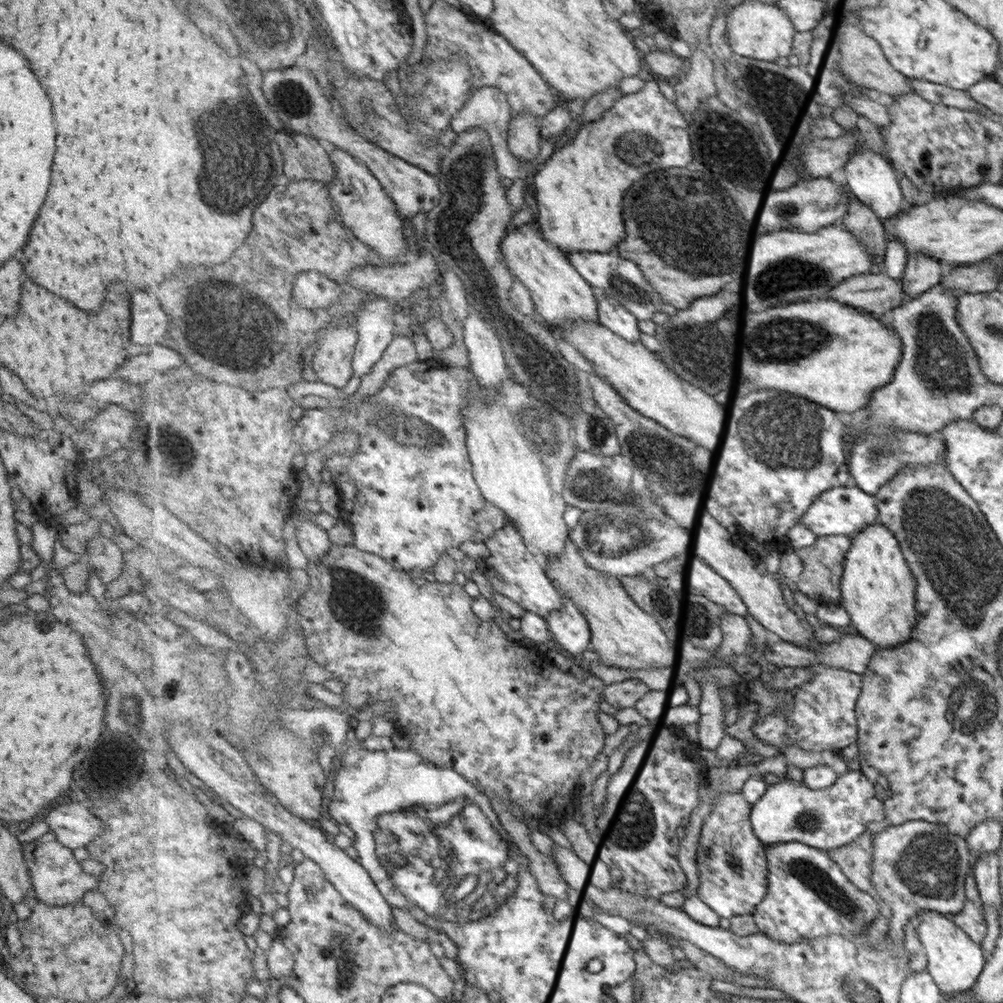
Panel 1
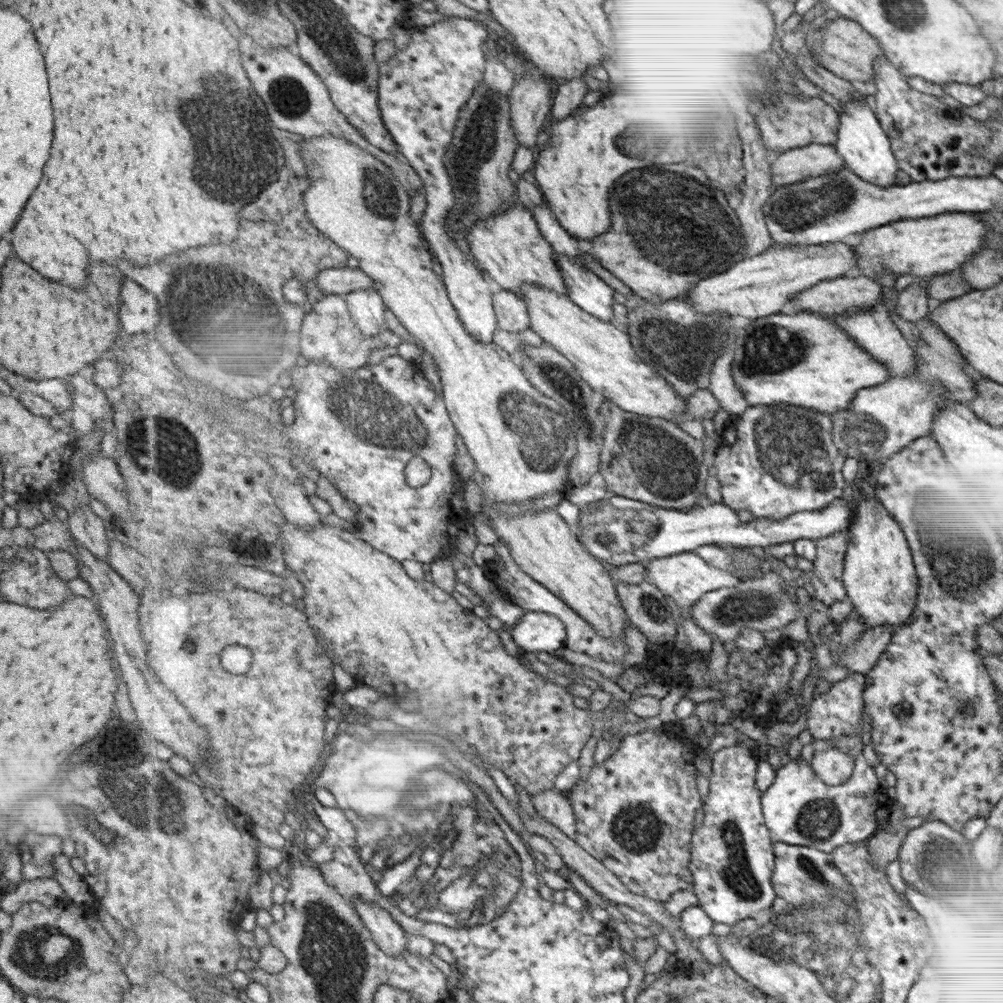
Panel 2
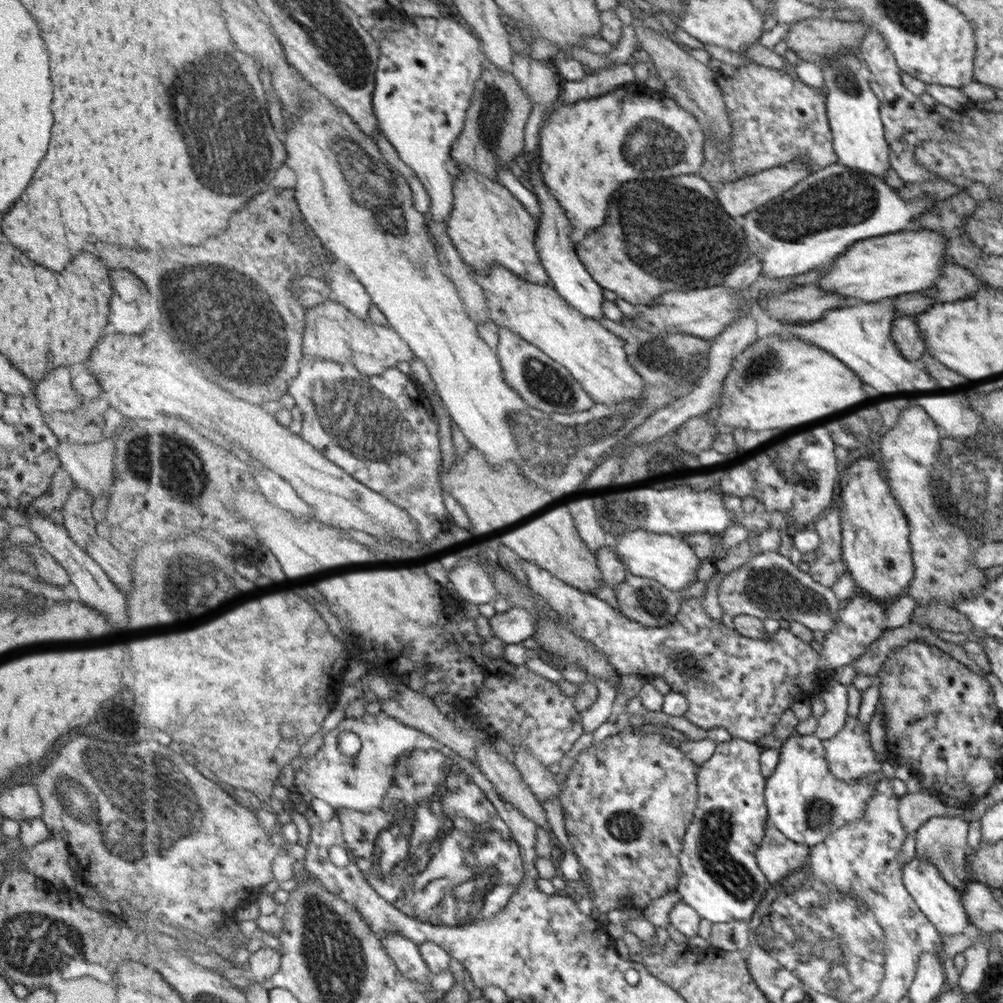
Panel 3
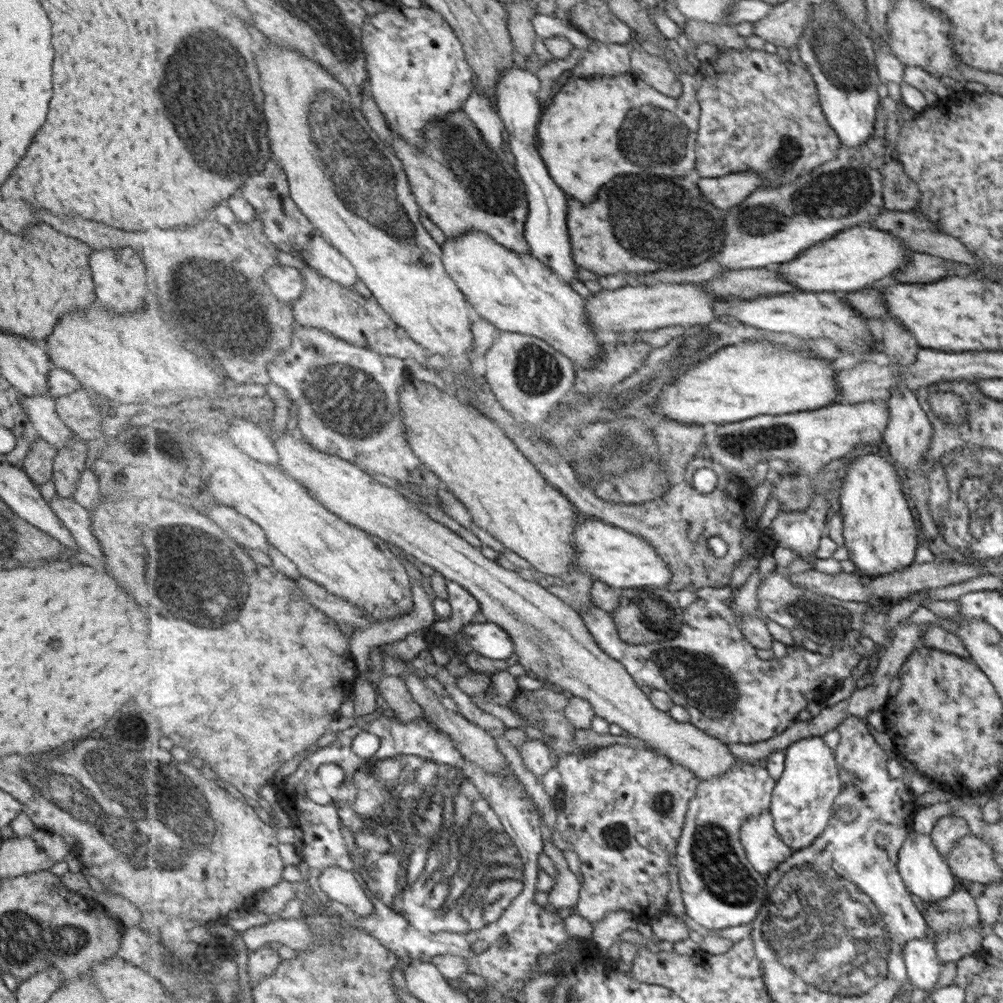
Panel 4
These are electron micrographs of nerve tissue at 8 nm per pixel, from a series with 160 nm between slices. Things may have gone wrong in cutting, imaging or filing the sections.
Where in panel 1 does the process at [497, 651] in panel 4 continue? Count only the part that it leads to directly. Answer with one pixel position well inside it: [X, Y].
[571, 631]

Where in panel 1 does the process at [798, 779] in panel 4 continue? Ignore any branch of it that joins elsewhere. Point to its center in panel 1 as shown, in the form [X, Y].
[824, 819]

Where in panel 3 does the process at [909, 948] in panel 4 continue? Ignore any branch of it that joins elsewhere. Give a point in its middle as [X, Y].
[928, 983]

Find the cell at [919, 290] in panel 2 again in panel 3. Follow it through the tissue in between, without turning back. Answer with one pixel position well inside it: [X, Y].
[905, 333]

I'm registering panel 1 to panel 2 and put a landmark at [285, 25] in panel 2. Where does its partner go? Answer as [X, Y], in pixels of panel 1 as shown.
[288, 26]

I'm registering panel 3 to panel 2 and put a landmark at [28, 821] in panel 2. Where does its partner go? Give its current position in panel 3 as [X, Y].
[26, 813]

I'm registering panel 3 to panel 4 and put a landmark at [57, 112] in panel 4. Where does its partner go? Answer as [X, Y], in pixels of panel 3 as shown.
[58, 115]

